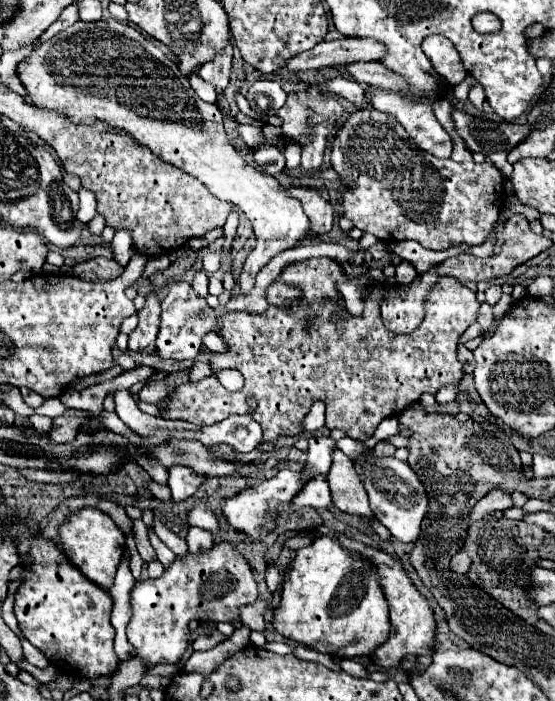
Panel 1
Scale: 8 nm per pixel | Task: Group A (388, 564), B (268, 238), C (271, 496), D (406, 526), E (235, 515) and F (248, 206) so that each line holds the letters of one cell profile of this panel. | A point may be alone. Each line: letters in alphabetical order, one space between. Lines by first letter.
A
B F
C E
D

